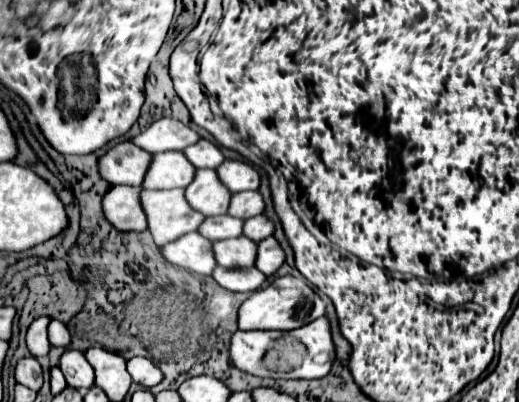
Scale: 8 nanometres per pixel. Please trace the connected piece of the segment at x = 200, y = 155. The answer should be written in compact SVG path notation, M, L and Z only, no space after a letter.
M198 140L194 146L188 146L184 154L196 168L218 168L224 162L222 150L208 140Z

